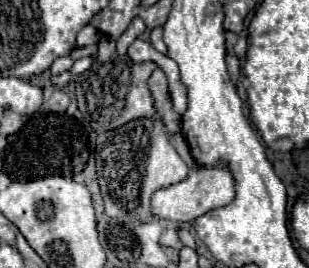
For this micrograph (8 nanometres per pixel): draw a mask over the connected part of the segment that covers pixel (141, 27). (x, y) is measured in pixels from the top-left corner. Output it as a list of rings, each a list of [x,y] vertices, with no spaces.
[[[142,19],[133,20],[129,27],[131,28],[128,28],[127,31],[123,33],[123,36],[117,40],[116,51],[119,56],[126,55],[129,45],[146,30],[146,25]]]

